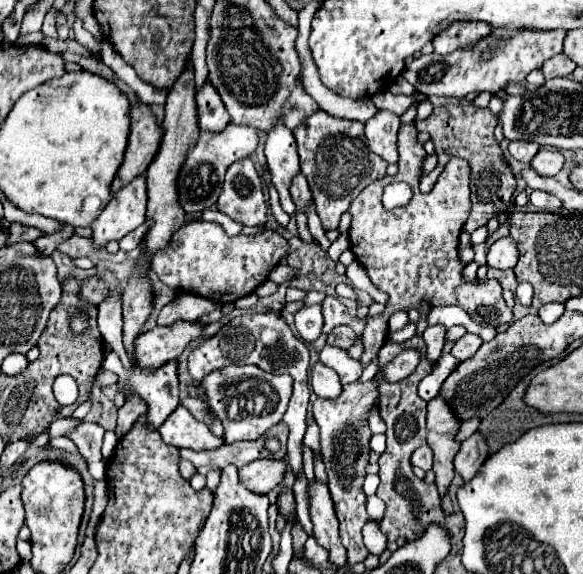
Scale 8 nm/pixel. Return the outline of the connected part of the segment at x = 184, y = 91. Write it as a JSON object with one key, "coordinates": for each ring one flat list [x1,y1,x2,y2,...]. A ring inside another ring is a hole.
{"coordinates":[[188,58,186,70,180,74,180,78,174,82,168,100,166,100,166,118,164,118,164,140,162,146,150,164,146,172,146,184,148,184,148,212,146,216,154,220,154,226,150,228,144,246,148,248,146,252,158,252,164,246,170,244,172,234,184,224,184,210,178,204,178,190,176,190,176,178,182,168,182,162,186,158,186,150,196,144,196,138,200,134,200,126,196,120,196,86,194,86,194,68,192,60]]}

